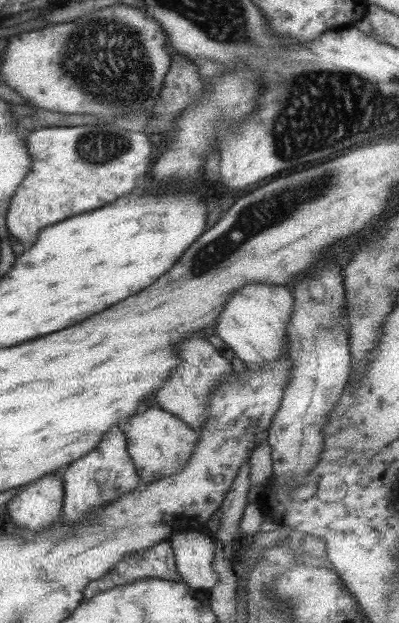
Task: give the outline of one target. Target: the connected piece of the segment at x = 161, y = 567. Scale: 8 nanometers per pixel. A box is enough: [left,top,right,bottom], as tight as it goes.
[82,541,182,601]

